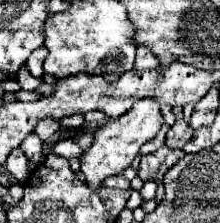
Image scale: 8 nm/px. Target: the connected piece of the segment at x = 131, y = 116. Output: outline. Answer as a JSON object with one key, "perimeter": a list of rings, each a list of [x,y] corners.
{"perimeter":[[[140,99],[134,103],[132,111],[126,111],[118,119],[112,119],[100,129],[96,129],[92,147],[82,155],[82,173],[86,175],[86,183],[92,189],[98,189],[104,177],[122,173],[138,155],[142,143],[152,139],[162,127],[162,123],[164,123],[164,117],[160,111],[160,103],[156,103],[156,99]]]}

